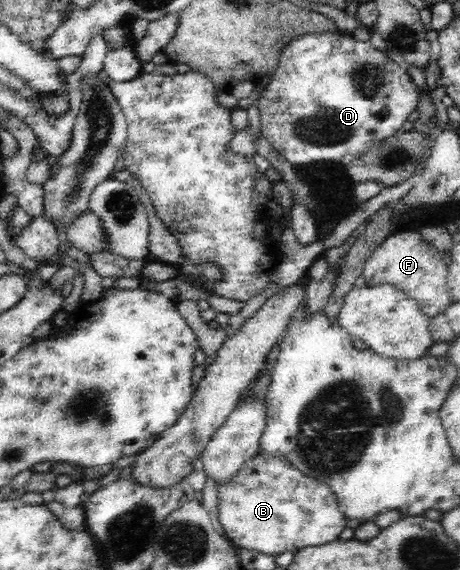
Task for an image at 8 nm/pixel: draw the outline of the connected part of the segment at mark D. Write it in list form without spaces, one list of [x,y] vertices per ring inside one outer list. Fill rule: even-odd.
[[[337,30],[323,31],[323,33],[307,33],[297,37],[295,41],[289,42],[289,45],[282,49],[281,57],[277,65],[277,71],[272,73],[273,81],[266,85],[260,100],[258,101],[259,115],[262,126],[262,135],[290,164],[301,169],[301,165],[317,163],[317,161],[335,161],[343,163],[345,159],[357,157],[358,154],[367,153],[373,145],[383,141],[385,137],[391,137],[403,127],[404,123],[412,111],[417,109],[419,103],[419,89],[413,81],[411,74],[407,72],[407,66],[393,61],[386,52],[374,48],[371,42],[358,41],[351,34],[345,34]]]

